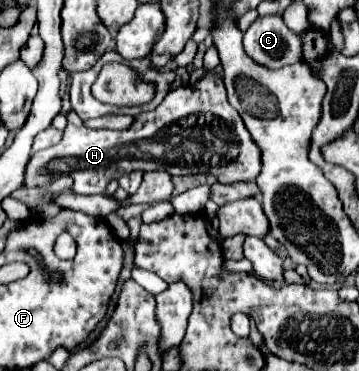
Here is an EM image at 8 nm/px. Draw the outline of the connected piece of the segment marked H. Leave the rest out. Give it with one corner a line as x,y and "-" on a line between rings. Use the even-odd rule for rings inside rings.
206,72
196,84
178,86
166,94
166,98
152,110
138,114
134,122
126,130
94,130
84,126
80,116
70,110
68,112
68,126
66,134
62,136
60,144
40,150
32,154
32,162
28,162
26,170
26,186
48,186
58,176
58,160
72,162
68,174
74,178
74,192
76,194
106,194
106,184
112,178
120,178
134,170
164,170
170,176
188,176
188,174
212,174
220,184
232,182
248,182
254,180
262,170
262,152
258,144
252,140
248,128
240,114
228,104
226,90
222,82
222,72

